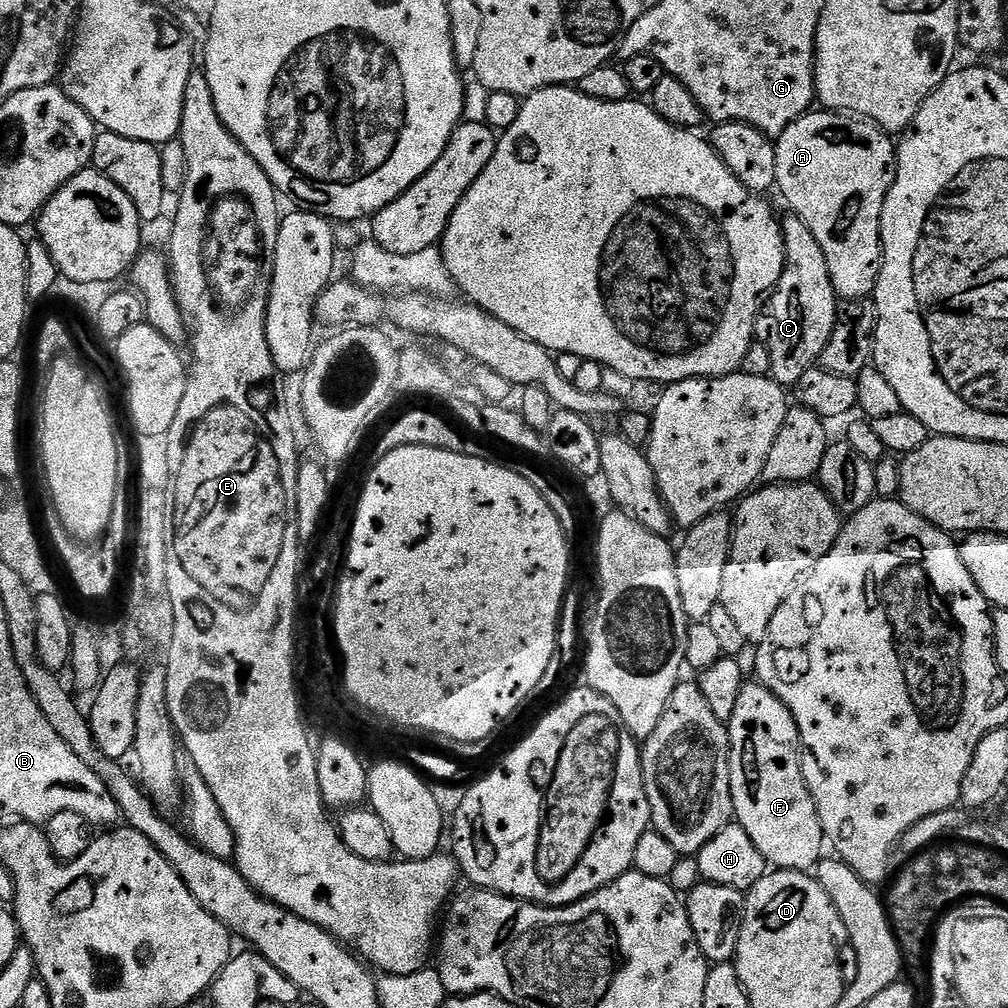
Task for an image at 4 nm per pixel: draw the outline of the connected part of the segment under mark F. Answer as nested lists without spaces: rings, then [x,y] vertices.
[[[745,683],[726,727],[735,823],[750,834],[750,842],[758,846],[762,858],[773,869],[815,869],[825,855],[826,837],[804,781],[799,728],[790,709],[761,683]]]

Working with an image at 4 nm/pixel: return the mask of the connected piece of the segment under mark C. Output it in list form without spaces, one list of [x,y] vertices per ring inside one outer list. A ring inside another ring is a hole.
[[[788,214],[785,217],[782,220],[784,269],[776,287],[772,289],[759,309],[756,317],[755,339],[762,346],[766,346],[766,351],[770,354],[772,379],[785,386],[794,386],[800,381],[802,374],[806,374],[806,370],[819,361],[822,350],[826,350],[826,342],[830,342],[830,334],[836,325],[838,297],[830,282],[830,270],[826,270],[826,254],[822,254],[822,246],[818,246],[814,234],[806,230],[806,222],[802,222],[800,216]]]

